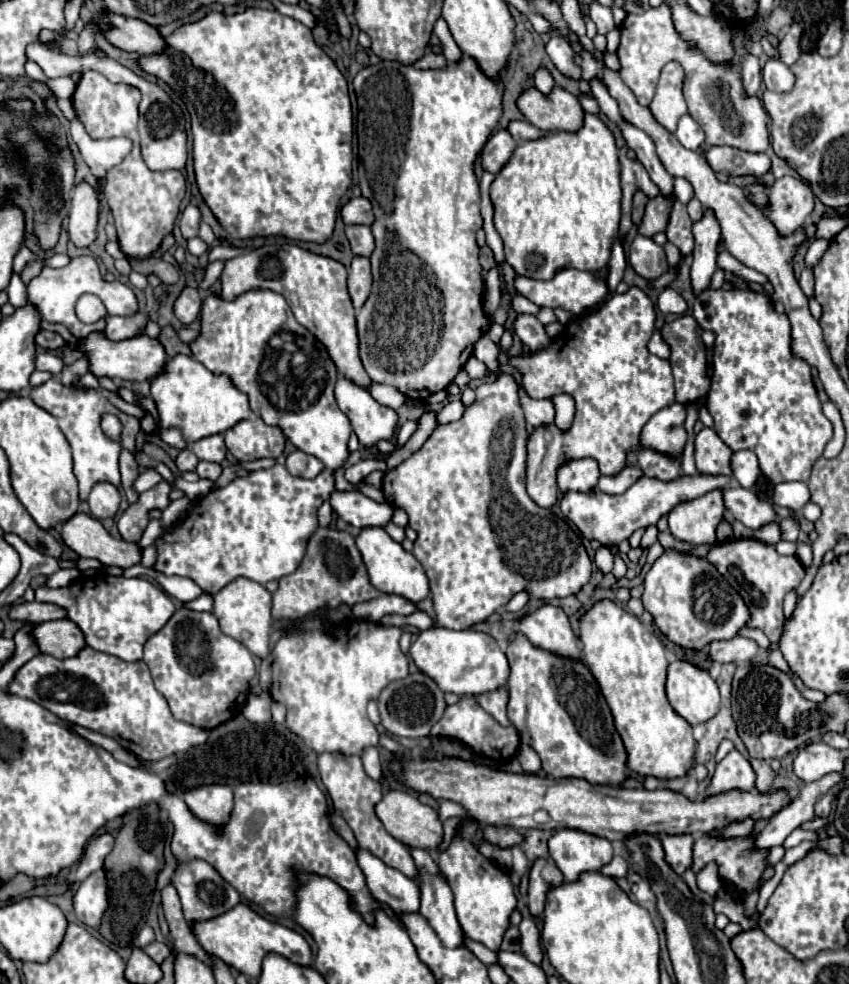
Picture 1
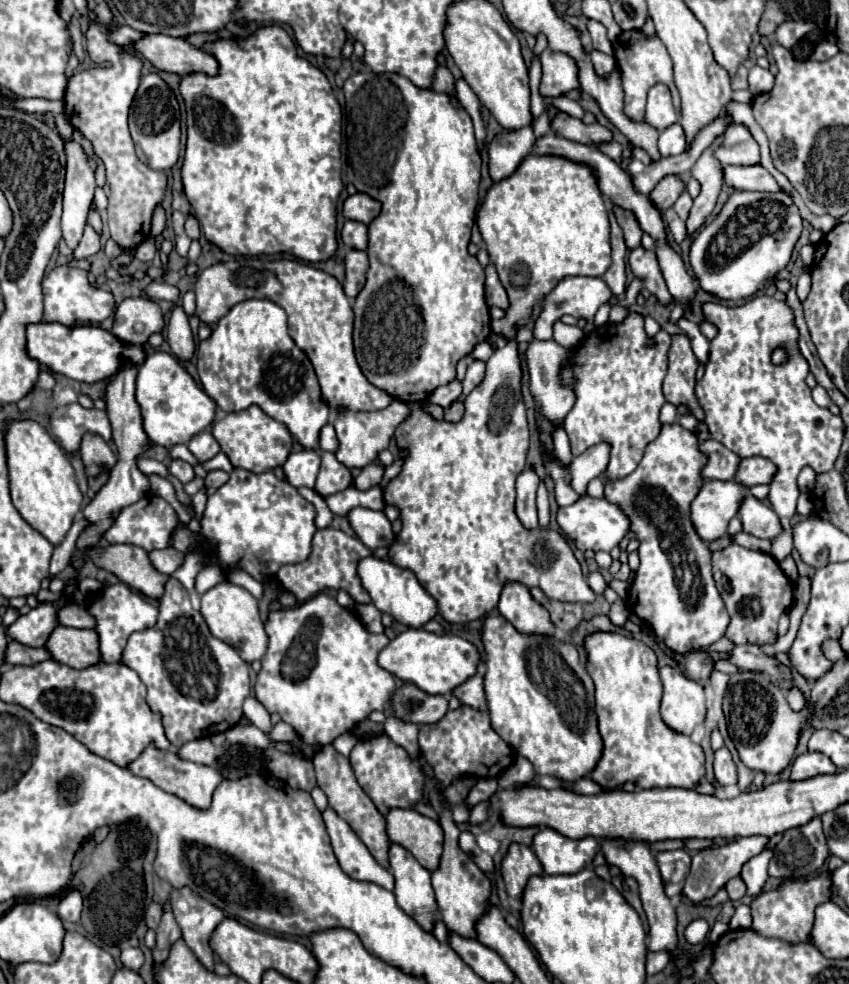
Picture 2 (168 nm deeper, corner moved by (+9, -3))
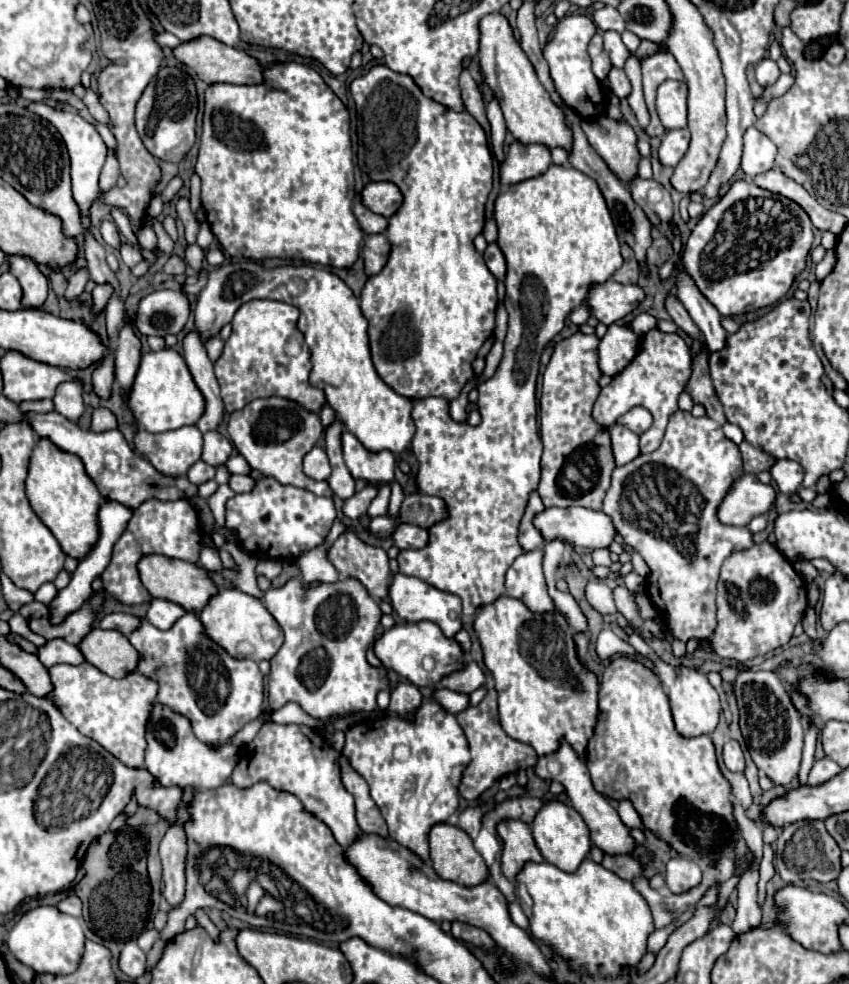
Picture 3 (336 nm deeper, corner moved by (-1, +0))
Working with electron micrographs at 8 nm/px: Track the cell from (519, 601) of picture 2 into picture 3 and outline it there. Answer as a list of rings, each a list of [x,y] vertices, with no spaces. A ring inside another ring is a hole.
[[[542,547],[522,553],[508,567],[504,577],[506,595],[524,601],[528,609],[534,609],[534,613],[552,611],[554,607],[542,575],[542,557],[544,557]]]

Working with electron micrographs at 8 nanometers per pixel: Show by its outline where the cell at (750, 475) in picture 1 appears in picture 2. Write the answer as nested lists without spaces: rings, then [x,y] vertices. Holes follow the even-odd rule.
[[[752,456],[752,458],[742,458],[736,470],[736,482],[740,482],[746,488],[752,488],[756,484],[770,484],[772,476],[776,472],[776,466],[760,456]]]

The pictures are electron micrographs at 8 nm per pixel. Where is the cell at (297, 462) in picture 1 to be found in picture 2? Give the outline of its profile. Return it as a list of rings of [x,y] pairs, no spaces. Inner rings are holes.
[[[302,450],[302,452],[290,454],[288,460],[282,464],[286,480],[296,488],[300,488],[300,486],[314,488],[320,460],[322,460],[320,454],[312,452],[312,450]]]

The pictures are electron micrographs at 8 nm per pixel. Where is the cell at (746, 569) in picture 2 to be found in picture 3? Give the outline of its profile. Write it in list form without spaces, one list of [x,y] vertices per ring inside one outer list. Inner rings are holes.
[[[768,541],[744,551],[734,551],[722,565],[718,579],[718,625],[708,639],[690,639],[686,643],[692,655],[700,645],[708,643],[722,659],[746,661],[766,655],[786,645],[796,623],[806,611],[806,583],[794,571],[792,563],[780,549]]]

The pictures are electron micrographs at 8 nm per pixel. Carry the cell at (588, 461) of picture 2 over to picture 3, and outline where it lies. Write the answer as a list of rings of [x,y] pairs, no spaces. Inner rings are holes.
[[[614,423],[610,427],[610,435],[612,435],[612,451],[614,451],[616,465],[626,465],[640,455],[640,445],[638,445],[640,437],[632,433],[626,425]]]

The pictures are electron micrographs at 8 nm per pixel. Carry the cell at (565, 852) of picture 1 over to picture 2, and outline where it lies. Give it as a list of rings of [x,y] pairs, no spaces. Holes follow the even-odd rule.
[[[542,828],[534,836],[532,846],[546,874],[576,874],[590,866],[600,850],[600,842],[592,836],[572,840],[552,828]]]

